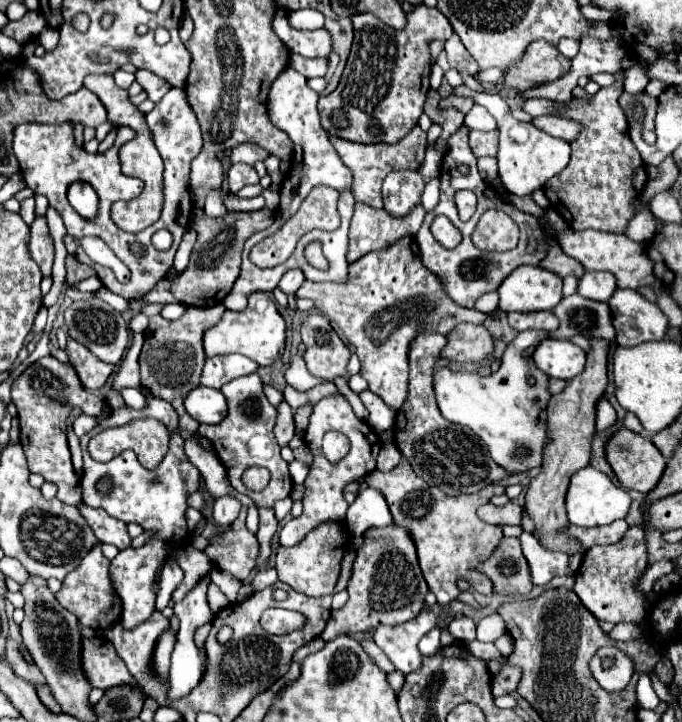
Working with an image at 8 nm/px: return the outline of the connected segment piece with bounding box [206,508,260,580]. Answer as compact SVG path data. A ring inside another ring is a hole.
M246 508L240 510L240 516L232 522L230 530L222 536L212 538L206 548L206 556L214 562L216 568L232 572L236 578L246 580L256 566L260 544L254 534L246 530Z

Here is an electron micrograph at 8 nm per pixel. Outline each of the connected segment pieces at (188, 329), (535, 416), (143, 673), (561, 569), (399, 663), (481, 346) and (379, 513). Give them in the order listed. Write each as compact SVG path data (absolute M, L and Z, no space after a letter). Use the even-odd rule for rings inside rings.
M216 304L210 308L188 308L186 314L178 320L166 320L160 314L150 318L150 326L144 332L144 348L140 354L140 376L142 386L152 392L152 396L162 398L174 406L180 416L180 432L194 434L198 430L198 422L184 410L184 398L190 390L200 386L198 376L202 374L206 354L202 348L202 336L208 328L216 326L224 314L224 304Z
M538 330L518 332L518 336L504 350L500 370L486 378L480 378L480 374L472 372L452 372L450 368L440 368L434 376L434 394L442 416L476 432L490 448L494 462L508 474L522 474L540 466L544 446L550 440L546 408L552 394L548 390L548 378L542 378L542 372L535 366L531 356L524 356L526 348L538 344L544 338L546 332ZM530 376L536 378L536 386L528 386L526 380ZM516 446L528 446L530 456L514 458Z
M154 610L148 620L144 620L142 624L130 628L130 630L126 630L126 628L122 626L122 620L116 620L112 626L108 626L108 628L104 630L104 636L114 644L118 656L126 662L130 674L132 674L138 682L142 682L144 690L146 690L152 698L156 698L162 706L166 704L166 684L162 684L156 676L152 676L150 656L152 656L152 650L154 650L154 644L156 644L156 636L160 636L160 634L164 632L164 628L168 628L168 618L164 618L160 612Z
M522 532L520 542L522 542L522 552L530 566L530 578L534 586L544 586L554 576L564 576L568 572L568 556L562 552L546 550L534 534Z
M424 608L414 620L400 626L378 626L374 630L374 642L384 650L390 662L402 674L412 672L422 662L418 652L418 640L436 626L436 616L430 608Z
M458 324L448 334L448 344L442 352L442 358L456 360L456 362L470 362L476 364L484 356L492 354L492 336L484 326L476 324Z
M366 488L358 494L354 504L350 504L346 514L346 526L354 536L362 536L362 532L370 526L386 526L392 524L392 516L388 512L388 504L380 490Z

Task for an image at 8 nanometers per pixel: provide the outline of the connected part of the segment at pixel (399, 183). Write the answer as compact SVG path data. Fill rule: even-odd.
M416 170L406 172L390 172L382 186L384 210L392 212L392 216L406 216L414 204L420 202L424 192L424 180Z

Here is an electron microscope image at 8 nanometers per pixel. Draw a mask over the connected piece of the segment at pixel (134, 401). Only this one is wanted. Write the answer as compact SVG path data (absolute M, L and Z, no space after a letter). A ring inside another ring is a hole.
M126 388L126 390L122 390L120 394L122 394L122 398L126 400L126 404L130 404L134 410L142 410L142 408L146 408L146 404L148 404L146 396L144 396L140 390L130 390L130 388Z

